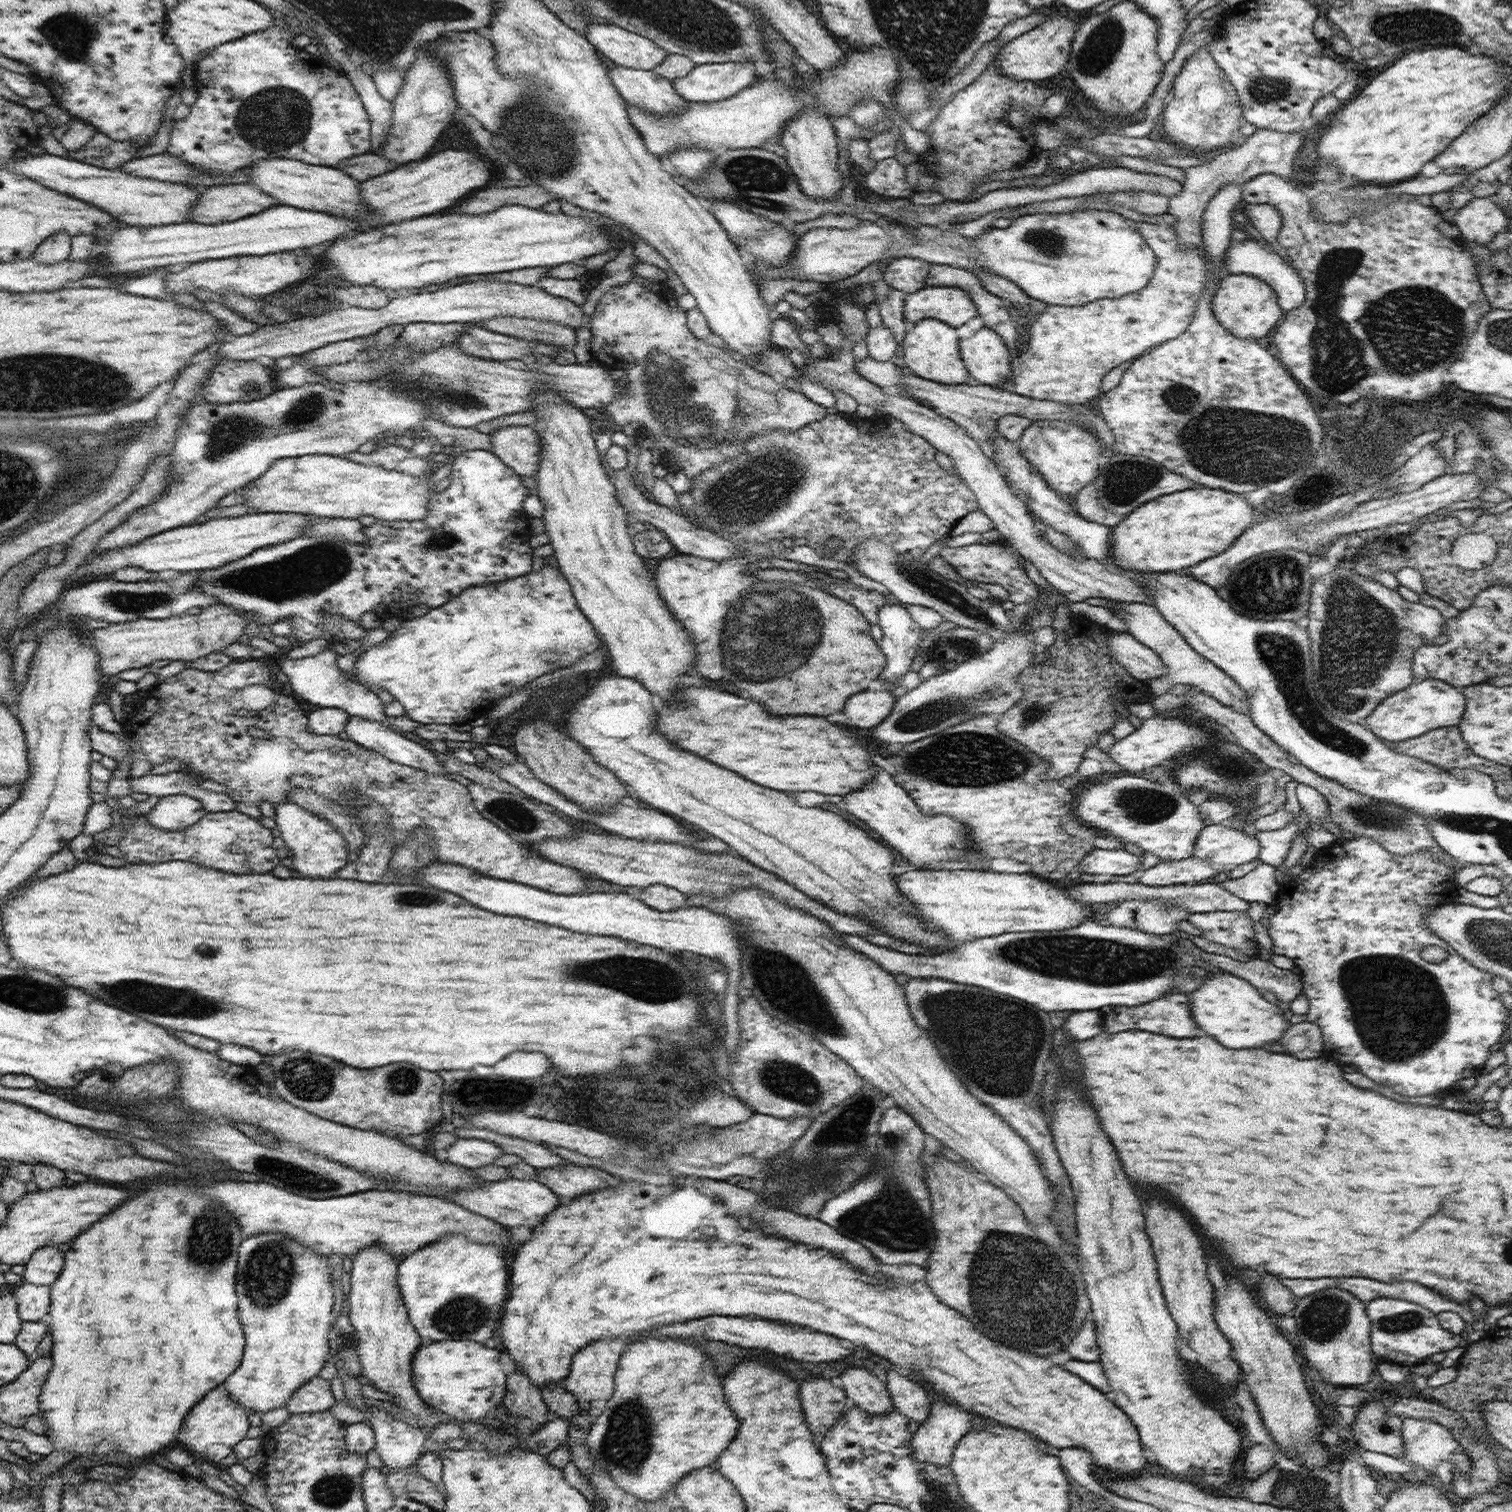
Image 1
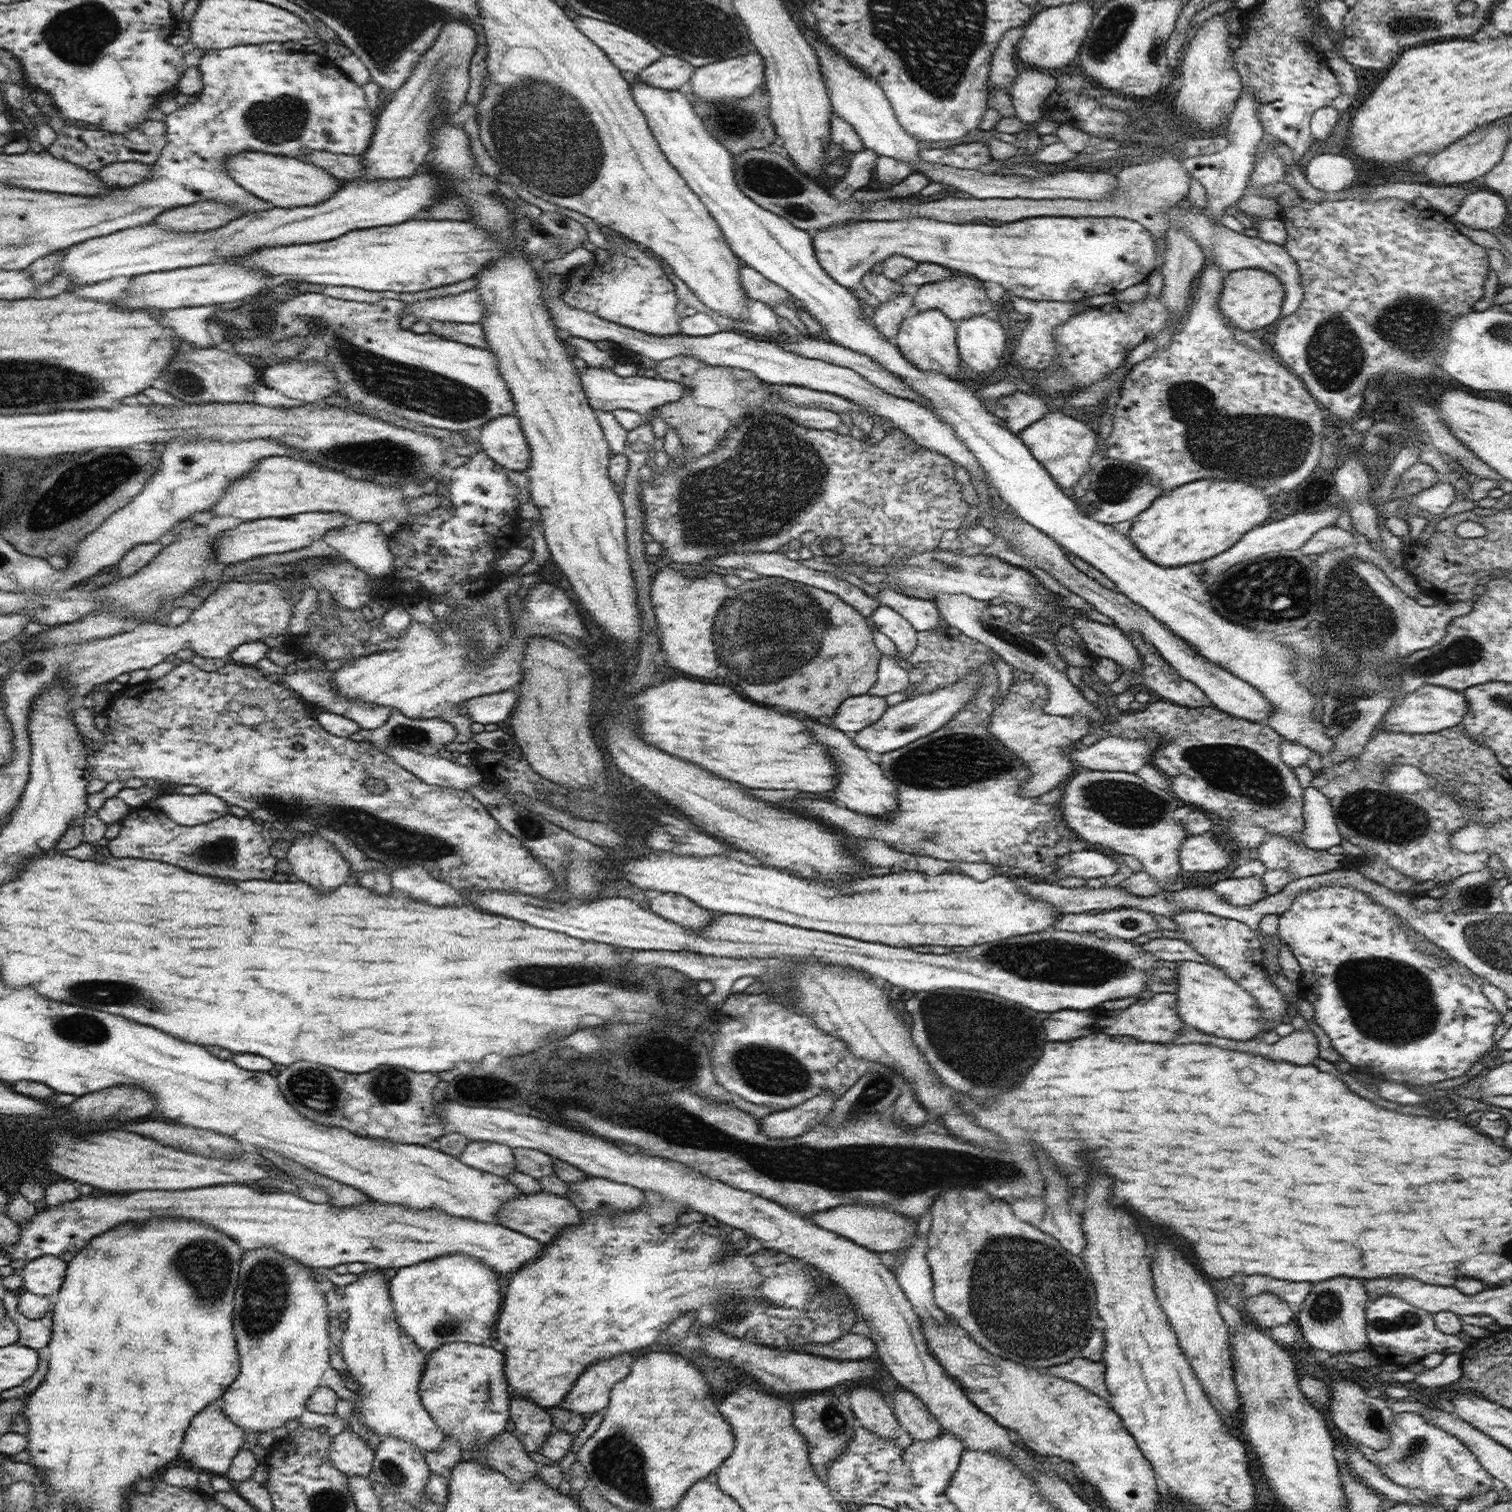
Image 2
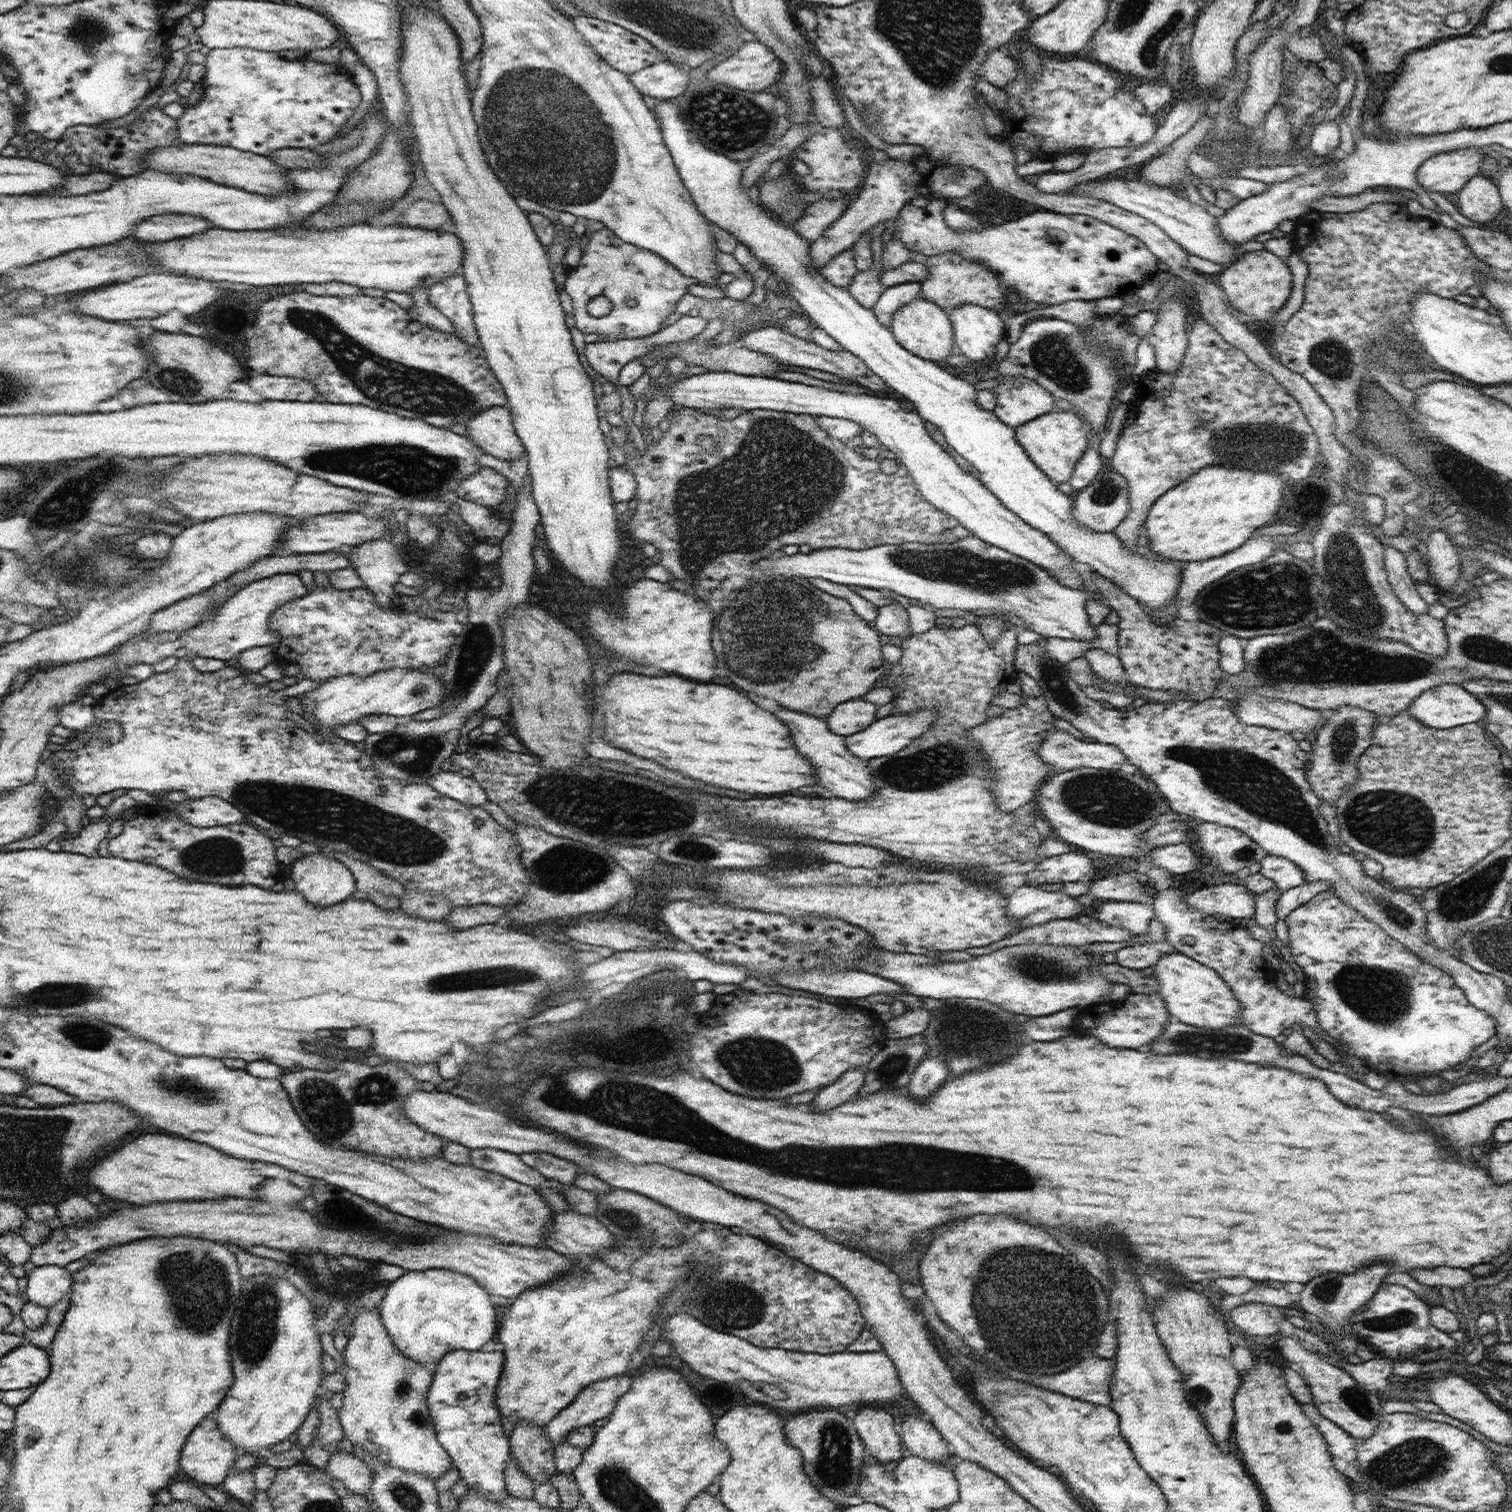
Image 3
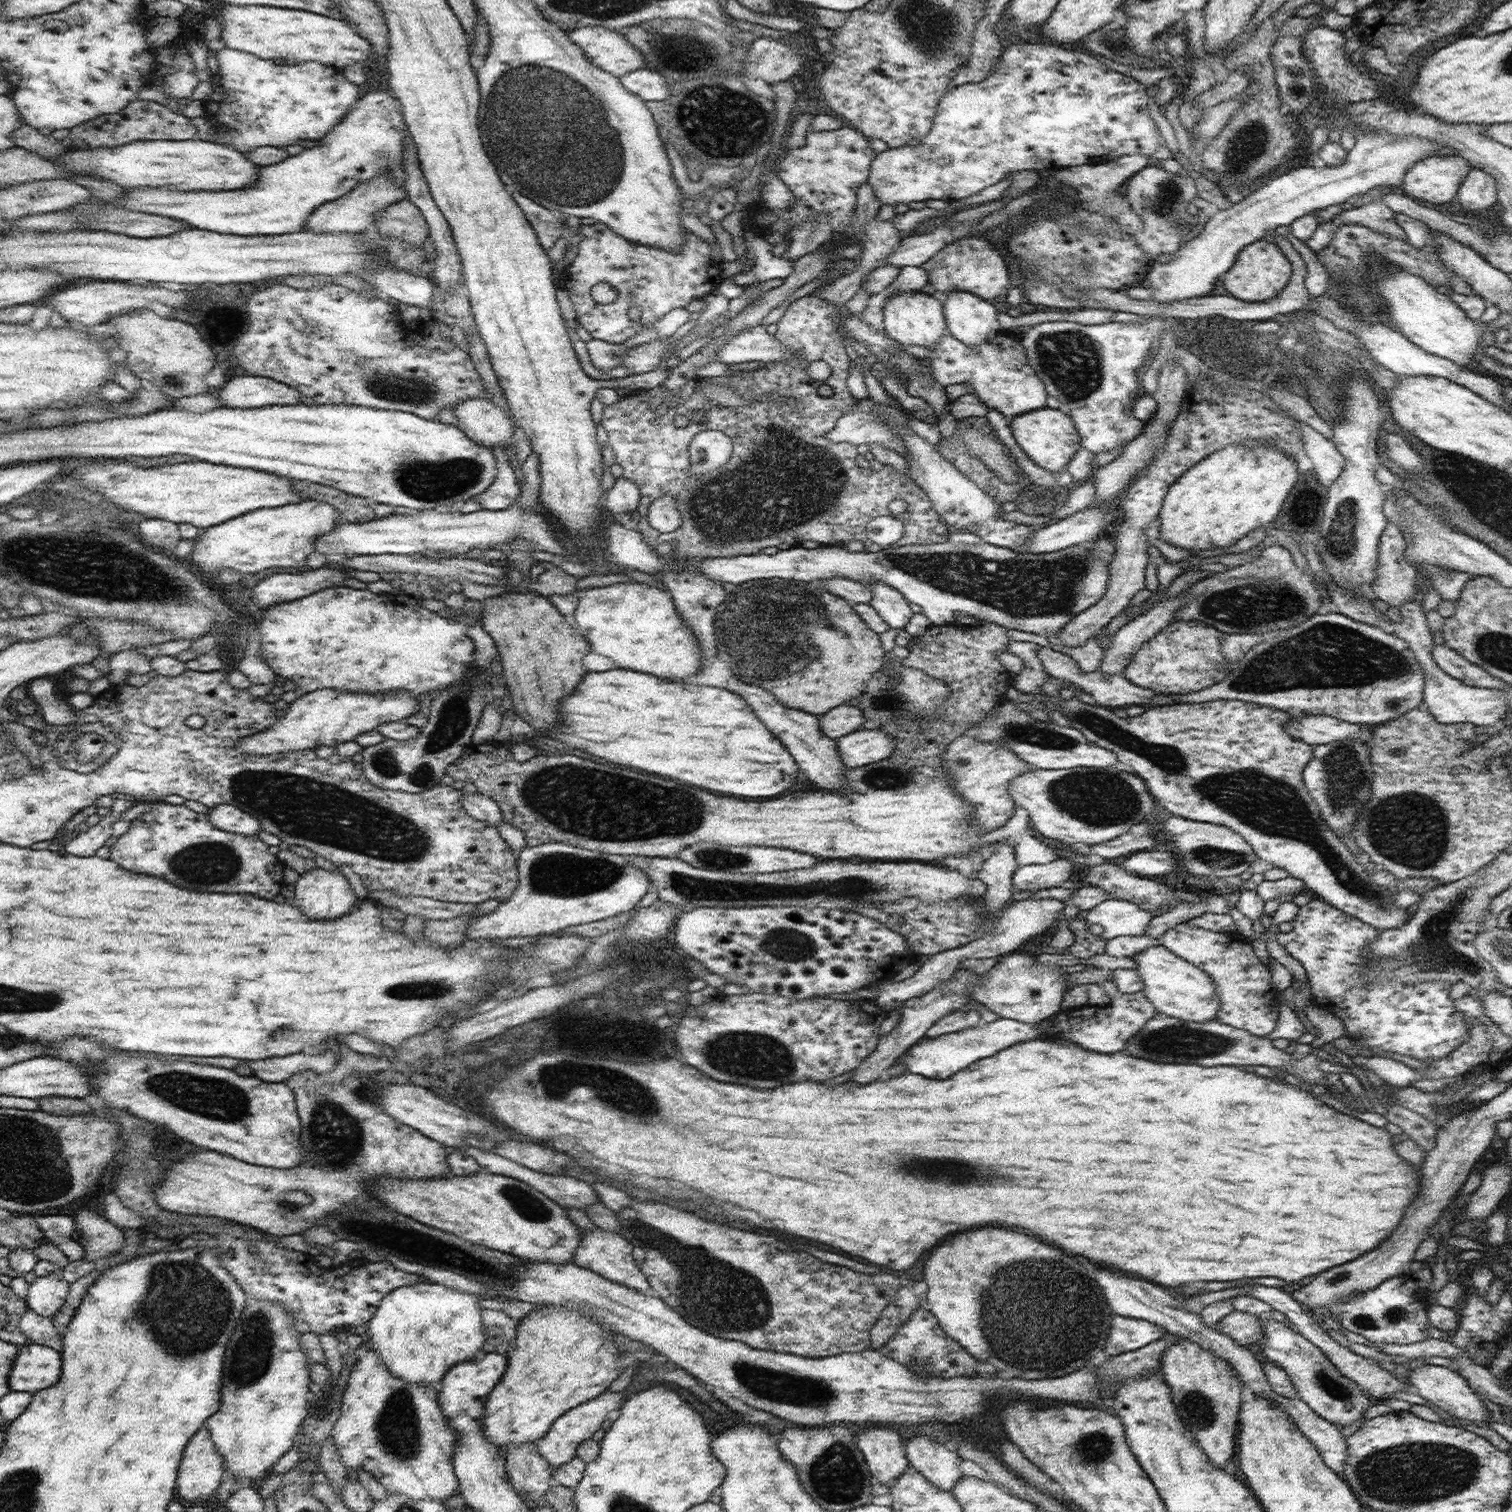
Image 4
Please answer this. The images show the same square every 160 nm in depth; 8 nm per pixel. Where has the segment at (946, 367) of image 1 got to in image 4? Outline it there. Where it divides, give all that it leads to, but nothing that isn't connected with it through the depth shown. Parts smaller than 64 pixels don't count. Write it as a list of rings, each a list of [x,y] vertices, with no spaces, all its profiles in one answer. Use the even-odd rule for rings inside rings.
[[[922,292],[894,293],[884,303],[883,321],[890,339],[902,347],[908,344],[932,348],[947,329],[943,303]]]

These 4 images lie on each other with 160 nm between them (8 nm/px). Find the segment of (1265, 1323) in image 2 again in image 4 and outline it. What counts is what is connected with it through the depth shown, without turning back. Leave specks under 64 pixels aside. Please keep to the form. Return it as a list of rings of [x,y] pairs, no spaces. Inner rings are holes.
[[[1234,1310],[1213,1327],[1233,1338],[1234,1342],[1247,1346],[1264,1338],[1261,1320],[1262,1316]]]

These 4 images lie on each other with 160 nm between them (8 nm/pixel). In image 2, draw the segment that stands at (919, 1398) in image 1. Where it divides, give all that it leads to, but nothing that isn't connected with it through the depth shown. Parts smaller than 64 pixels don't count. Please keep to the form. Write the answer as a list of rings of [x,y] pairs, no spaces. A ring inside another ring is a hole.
[[[907,1388],[893,1393],[893,1411],[901,1430],[907,1431],[914,1441],[932,1440],[943,1433],[943,1428],[927,1406]]]

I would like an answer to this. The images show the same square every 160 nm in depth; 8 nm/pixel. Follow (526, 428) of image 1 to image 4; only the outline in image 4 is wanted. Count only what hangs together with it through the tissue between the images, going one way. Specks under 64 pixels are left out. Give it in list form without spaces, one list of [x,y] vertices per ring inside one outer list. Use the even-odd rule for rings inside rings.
[[[469,398],[460,401],[456,406],[454,413],[458,419],[459,429],[475,443],[490,448],[493,446],[507,446],[512,444],[512,435],[514,434],[515,424],[509,413],[502,408],[495,406],[490,398]]]

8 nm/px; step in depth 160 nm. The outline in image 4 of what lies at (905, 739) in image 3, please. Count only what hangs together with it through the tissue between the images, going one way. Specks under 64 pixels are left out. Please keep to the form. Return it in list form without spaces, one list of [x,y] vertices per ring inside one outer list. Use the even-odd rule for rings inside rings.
[[[862,727],[835,741],[841,761],[848,769],[884,760],[895,749],[895,742],[882,727],[878,729]]]

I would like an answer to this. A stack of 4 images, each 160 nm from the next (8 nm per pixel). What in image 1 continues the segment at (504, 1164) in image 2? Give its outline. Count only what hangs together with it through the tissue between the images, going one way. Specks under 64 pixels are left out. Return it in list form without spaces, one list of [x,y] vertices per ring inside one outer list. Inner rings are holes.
[[[459,1138],[442,1156],[445,1160],[466,1167],[480,1168],[495,1162],[503,1155],[503,1150],[494,1143],[477,1138]]]

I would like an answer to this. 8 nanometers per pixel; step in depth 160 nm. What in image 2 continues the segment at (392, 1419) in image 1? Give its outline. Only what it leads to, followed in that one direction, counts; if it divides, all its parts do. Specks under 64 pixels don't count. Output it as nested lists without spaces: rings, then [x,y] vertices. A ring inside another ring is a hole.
[[[389,1436],[382,1440],[373,1460],[373,1471],[376,1472],[377,1487],[395,1492],[401,1500],[417,1506],[423,1500],[425,1486],[431,1477],[431,1471],[426,1464],[424,1452],[417,1449],[415,1444],[401,1438]]]

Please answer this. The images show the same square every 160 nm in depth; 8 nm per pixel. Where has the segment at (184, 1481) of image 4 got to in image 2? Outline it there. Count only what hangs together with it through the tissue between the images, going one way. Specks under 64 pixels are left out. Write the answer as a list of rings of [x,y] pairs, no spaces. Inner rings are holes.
[[[213,1402],[190,1421],[180,1453],[190,1462],[192,1470],[206,1470],[209,1475],[222,1475],[232,1466],[232,1459],[242,1449],[245,1438],[243,1430],[223,1413],[223,1408]]]

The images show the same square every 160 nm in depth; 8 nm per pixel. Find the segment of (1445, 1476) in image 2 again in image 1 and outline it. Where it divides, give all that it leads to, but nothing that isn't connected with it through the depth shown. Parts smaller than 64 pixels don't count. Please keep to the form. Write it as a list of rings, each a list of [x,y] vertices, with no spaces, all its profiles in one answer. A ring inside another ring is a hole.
[[[1404,1417],[1402,1427],[1403,1459],[1411,1461],[1416,1468],[1419,1475],[1421,1472],[1426,1472],[1430,1475],[1436,1476],[1436,1470],[1441,1460],[1445,1460],[1452,1466],[1452,1472],[1461,1472],[1462,1474],[1469,1474],[1472,1470],[1472,1459],[1464,1450],[1463,1446],[1453,1437],[1452,1432],[1445,1426],[1437,1422],[1430,1422],[1425,1419],[1415,1419]]]

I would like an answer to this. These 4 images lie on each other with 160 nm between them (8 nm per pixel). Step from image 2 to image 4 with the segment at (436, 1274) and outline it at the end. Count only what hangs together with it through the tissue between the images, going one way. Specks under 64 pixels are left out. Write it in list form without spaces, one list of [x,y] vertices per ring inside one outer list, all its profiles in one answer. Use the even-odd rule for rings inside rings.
[[[428,1282],[401,1286],[387,1294],[373,1314],[365,1338],[393,1376],[414,1384],[432,1385],[440,1391],[448,1370],[458,1362],[474,1358],[486,1342],[486,1335],[482,1330],[480,1295]]]

